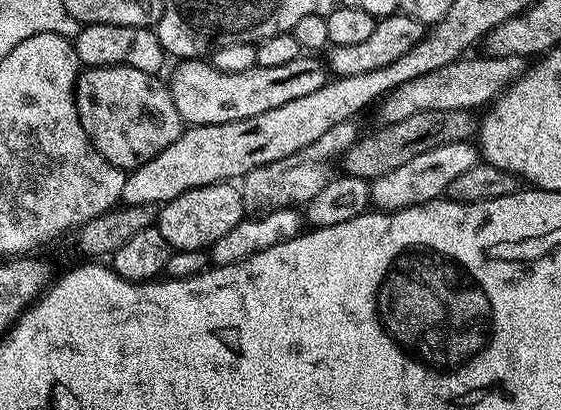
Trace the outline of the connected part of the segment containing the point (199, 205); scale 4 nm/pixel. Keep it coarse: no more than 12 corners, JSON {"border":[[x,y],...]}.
{"border":[[232,182],[190,188],[154,224],[173,251],[208,250],[245,216]]}

